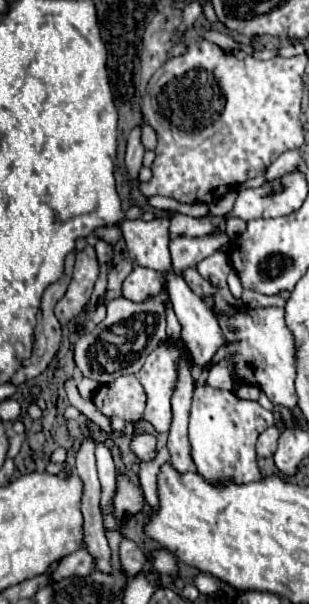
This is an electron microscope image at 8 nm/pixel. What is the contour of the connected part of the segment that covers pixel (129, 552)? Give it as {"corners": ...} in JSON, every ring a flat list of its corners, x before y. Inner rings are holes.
{"corners":[[130,540,120,542,120,564,122,564,124,576,136,576,144,568,146,558,144,558,142,550,138,548,138,544,134,544]]}

